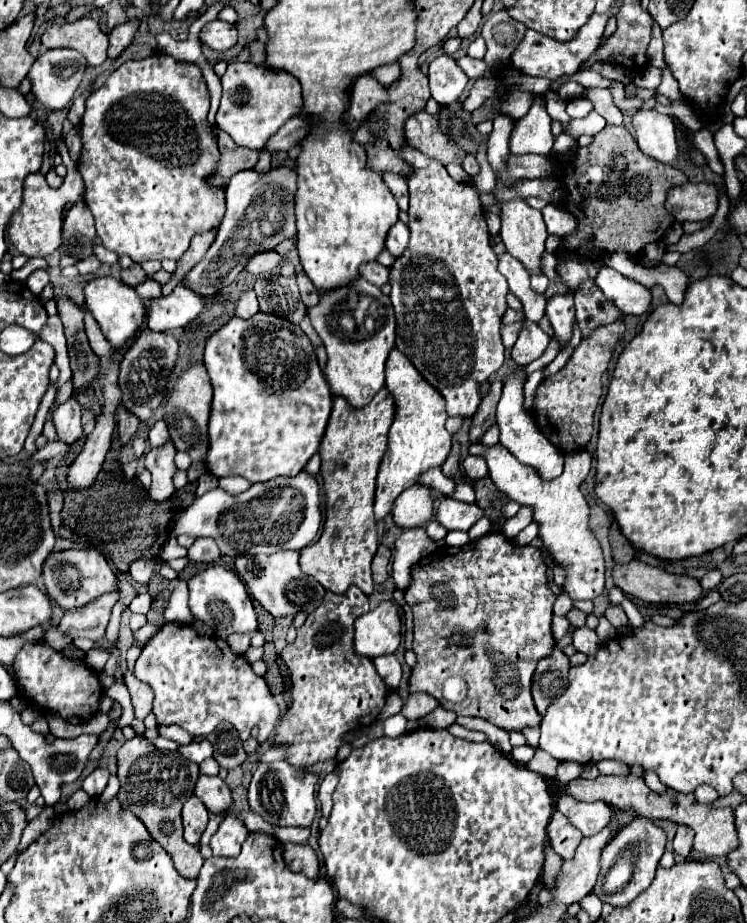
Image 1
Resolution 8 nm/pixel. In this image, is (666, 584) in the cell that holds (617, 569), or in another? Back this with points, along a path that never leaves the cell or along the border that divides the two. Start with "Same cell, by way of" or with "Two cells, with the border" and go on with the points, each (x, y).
Same cell, by way of (643, 572)

